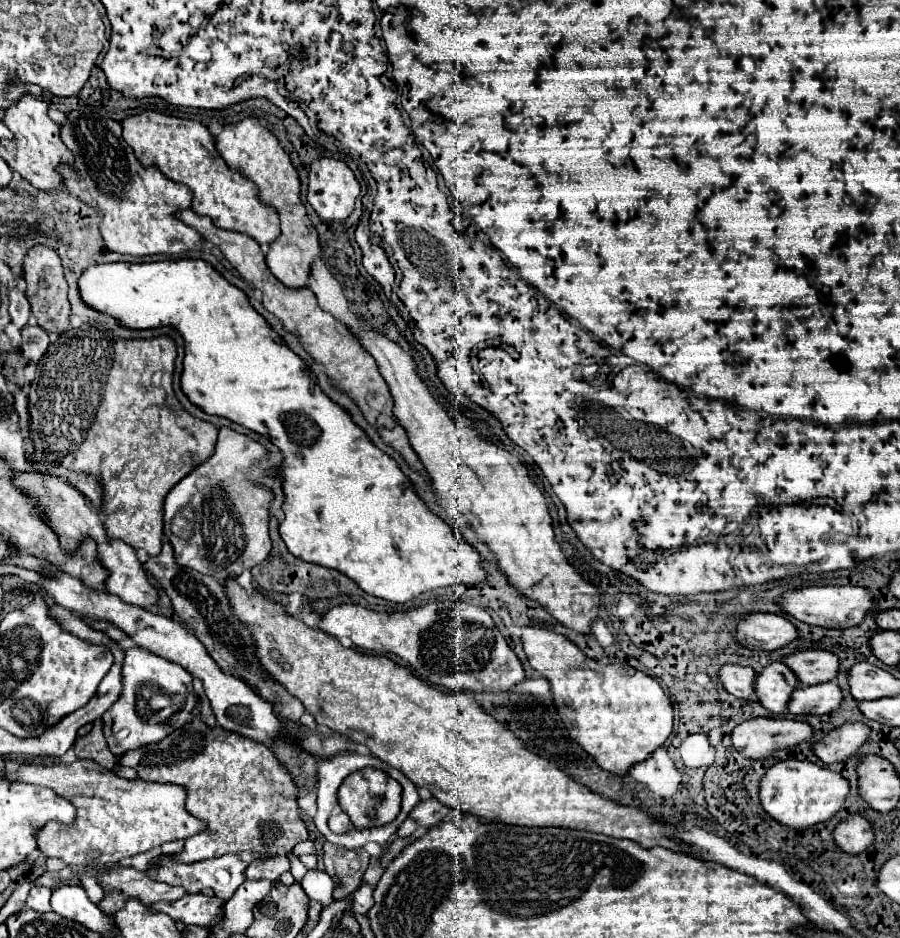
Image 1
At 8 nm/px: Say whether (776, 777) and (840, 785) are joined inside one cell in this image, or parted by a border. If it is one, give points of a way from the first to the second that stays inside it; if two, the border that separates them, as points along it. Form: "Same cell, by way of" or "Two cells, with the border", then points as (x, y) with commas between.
Same cell, by way of (808, 782)

